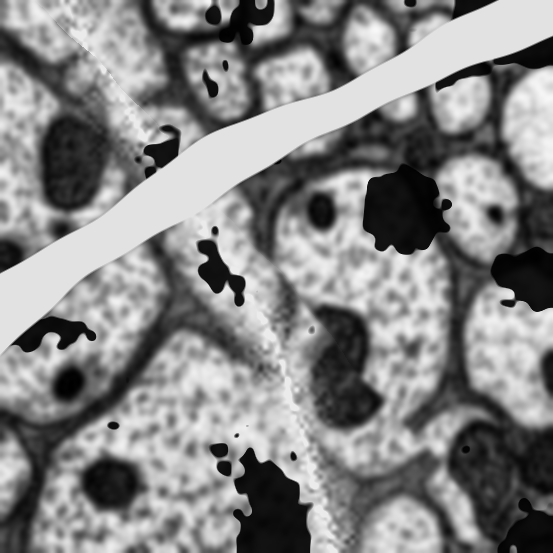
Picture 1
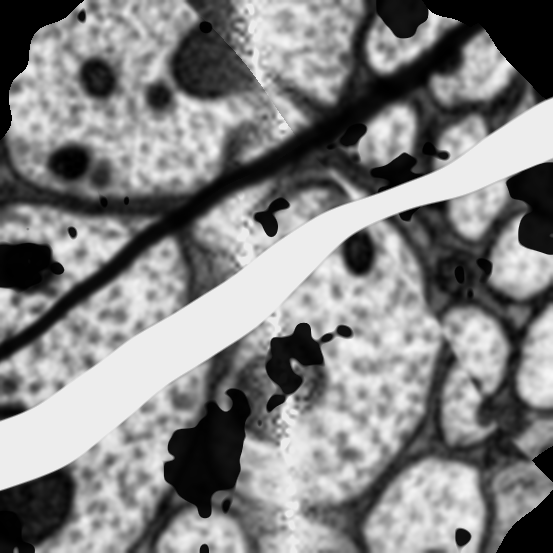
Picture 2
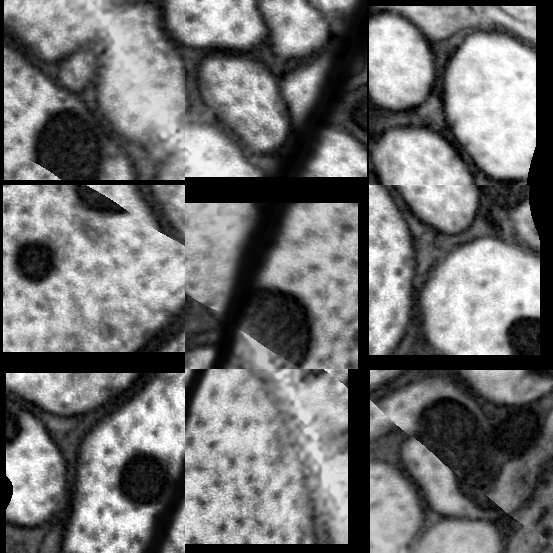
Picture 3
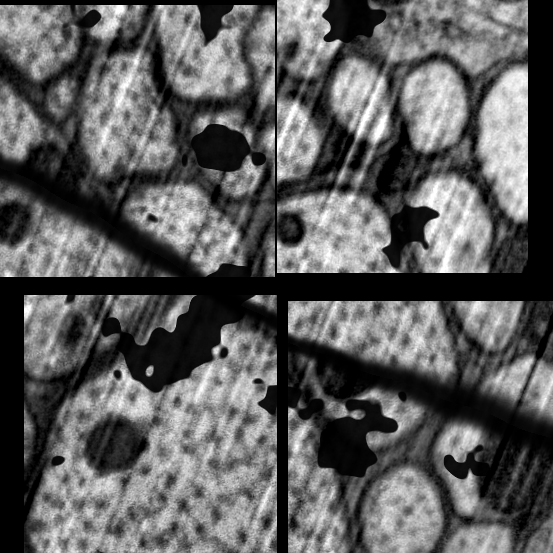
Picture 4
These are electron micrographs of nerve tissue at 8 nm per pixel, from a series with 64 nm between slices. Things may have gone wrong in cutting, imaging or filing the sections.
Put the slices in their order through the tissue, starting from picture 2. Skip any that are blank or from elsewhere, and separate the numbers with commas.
2, 1, 4, 3

